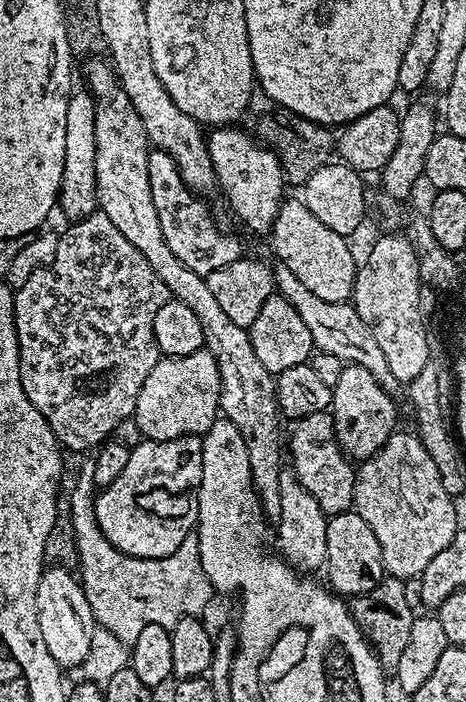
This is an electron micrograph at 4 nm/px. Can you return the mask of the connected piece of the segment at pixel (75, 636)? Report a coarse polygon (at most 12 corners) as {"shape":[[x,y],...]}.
{"shape":[[45,567],[36,605],[61,669],[79,669],[94,629],[75,575]]}

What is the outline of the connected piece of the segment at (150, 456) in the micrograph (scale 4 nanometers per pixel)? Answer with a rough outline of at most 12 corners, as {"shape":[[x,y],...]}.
{"shape":[[200,436],[140,442],[95,497],[118,550],[166,558],[196,527]]}

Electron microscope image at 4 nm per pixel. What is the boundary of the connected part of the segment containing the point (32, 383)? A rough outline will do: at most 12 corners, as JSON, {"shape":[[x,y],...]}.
{"shape":[[99,210],[14,292],[26,398],[99,449],[162,357],[166,282]]}

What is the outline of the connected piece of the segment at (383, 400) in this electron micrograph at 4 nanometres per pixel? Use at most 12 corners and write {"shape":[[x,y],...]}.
{"shape":[[341,367],[330,411],[344,455],[368,460],[397,431],[393,397]]}

